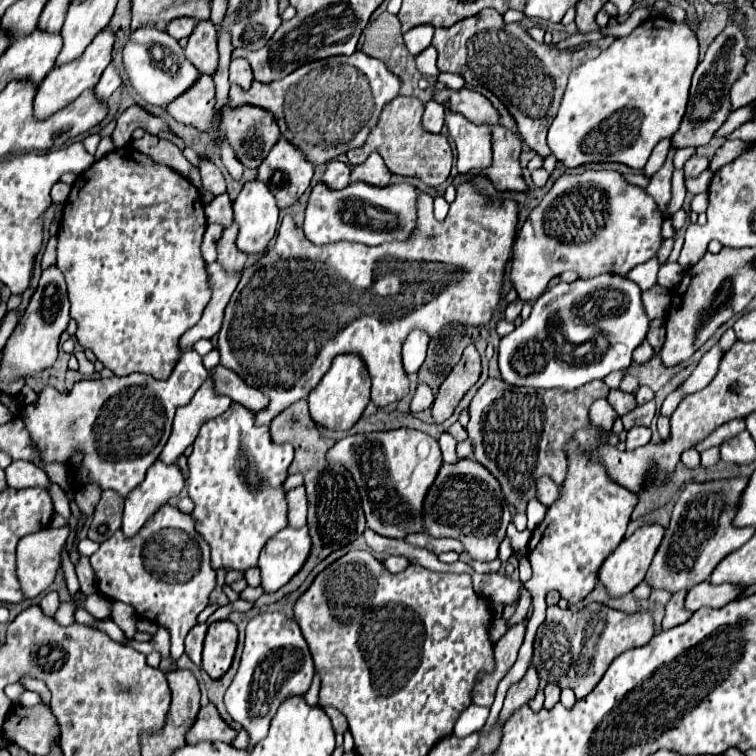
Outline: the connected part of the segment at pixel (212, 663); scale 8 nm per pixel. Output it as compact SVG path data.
M218 620L208 626L202 652L202 668L212 678L220 678L230 668L236 642L238 642L238 630L230 620Z

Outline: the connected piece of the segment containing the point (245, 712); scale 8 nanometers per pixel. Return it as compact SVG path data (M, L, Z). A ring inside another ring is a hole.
M266 612L248 622L240 666L224 694L224 700L228 714L248 730L250 748L268 734L270 720L286 698L292 694L306 694L312 676L314 664L310 650L300 632L300 626L292 618L286 618L280 612Z

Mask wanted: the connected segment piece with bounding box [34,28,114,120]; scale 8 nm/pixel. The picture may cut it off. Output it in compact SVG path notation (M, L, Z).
M106 28L104 32L100 32L90 46L86 48L86 52L64 66L56 66L52 68L52 72L48 72L48 76L40 82L38 90L36 90L36 98L34 98L34 116L38 120L50 118L52 112L62 110L64 106L68 106L76 96L80 96L84 90L90 90L96 86L96 82L100 80L100 74L104 72L104 68L110 64L110 54L112 54L112 46L114 46L114 36L110 34L110 30Z

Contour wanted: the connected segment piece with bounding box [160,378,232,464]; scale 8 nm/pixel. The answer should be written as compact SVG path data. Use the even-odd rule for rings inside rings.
M208 378L198 388L198 392L190 400L190 404L176 410L172 434L170 434L166 446L160 454L160 460L164 464L174 464L184 454L184 450L194 442L194 438L198 436L200 426L204 422L224 414L230 404L232 404L232 400L228 396L214 394L212 380Z

